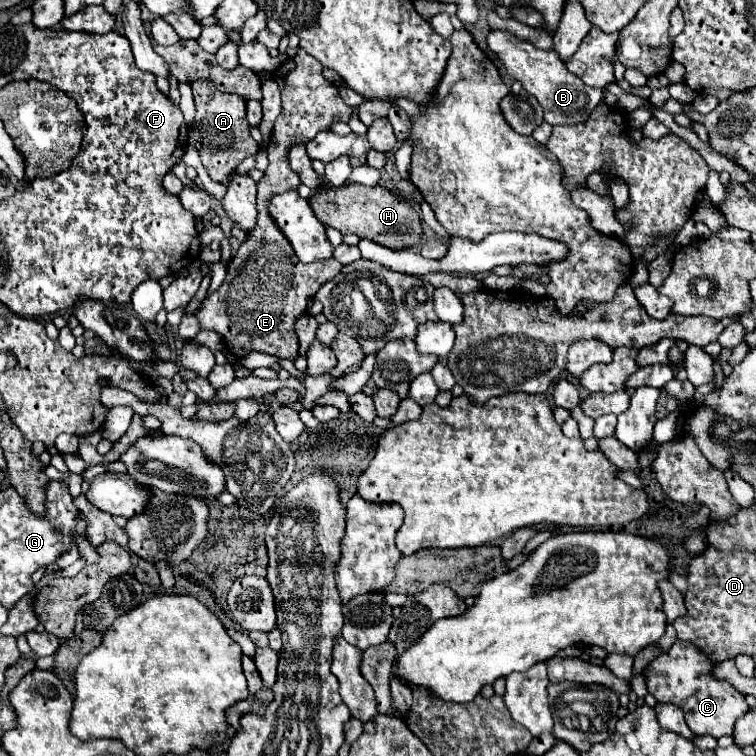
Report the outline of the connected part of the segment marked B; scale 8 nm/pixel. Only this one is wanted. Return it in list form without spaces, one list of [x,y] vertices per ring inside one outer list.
[[[494,30],[488,34],[488,48],[498,54],[498,58],[504,62],[508,74],[514,80],[520,80],[524,90],[536,96],[540,106],[544,108],[544,122],[552,126],[566,126],[566,124],[582,124],[590,118],[594,108],[602,104],[604,92],[600,88],[590,88],[578,80],[564,62],[558,58],[554,50],[540,50],[532,46],[530,42],[522,42],[516,36],[504,32],[504,30]]]

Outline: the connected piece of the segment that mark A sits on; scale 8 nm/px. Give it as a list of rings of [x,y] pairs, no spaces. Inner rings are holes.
[[[196,80],[190,84],[194,92],[196,118],[188,142],[198,148],[202,164],[212,180],[224,182],[226,176],[246,158],[258,152],[258,144],[250,136],[250,126],[246,120],[246,100],[238,94],[224,94],[214,88],[208,80]]]

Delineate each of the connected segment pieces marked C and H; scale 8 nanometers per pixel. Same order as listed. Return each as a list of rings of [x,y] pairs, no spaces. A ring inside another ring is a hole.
[[[676,640],[666,654],[660,654],[656,660],[652,660],[646,666],[644,674],[646,674],[648,690],[650,694],[656,696],[658,702],[680,706],[684,710],[686,724],[694,734],[698,736],[710,734],[714,738],[720,738],[726,734],[730,736],[734,732],[734,722],[750,710],[746,706],[744,694],[740,694],[728,682],[716,680],[708,668],[698,672],[698,666],[714,666],[714,664],[702,652],[698,652],[694,644]]]
[[[344,184],[342,188],[326,188],[326,192],[314,192],[308,198],[308,204],[320,222],[336,228],[342,234],[356,234],[394,250],[412,248],[422,242],[422,224],[418,212],[406,198],[394,196],[388,188]]]

